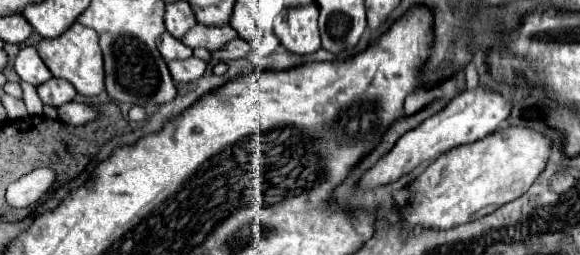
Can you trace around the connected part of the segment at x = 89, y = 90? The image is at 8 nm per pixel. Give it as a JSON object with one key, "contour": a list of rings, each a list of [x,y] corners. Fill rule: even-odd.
{"contour":[[[73,23],[61,37],[57,39],[41,39],[37,51],[53,77],[65,79],[75,85],[79,95],[95,97],[105,91],[105,71],[103,71],[103,55],[99,47],[99,35],[95,29],[89,29],[81,23]]]}

